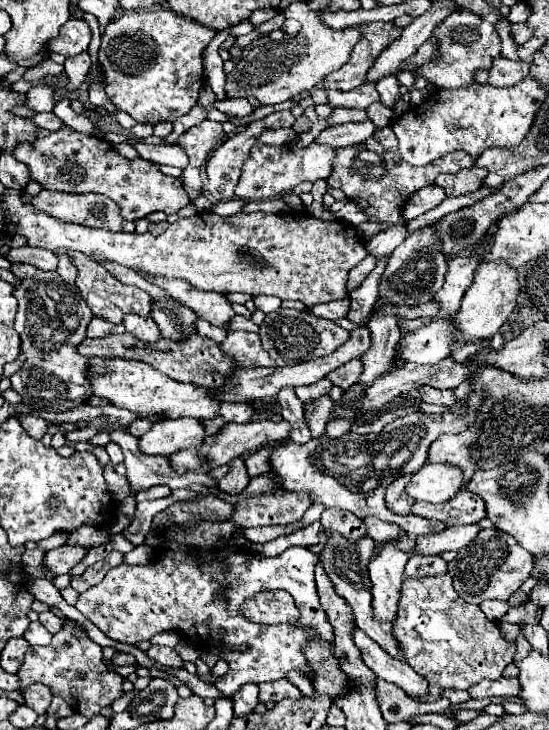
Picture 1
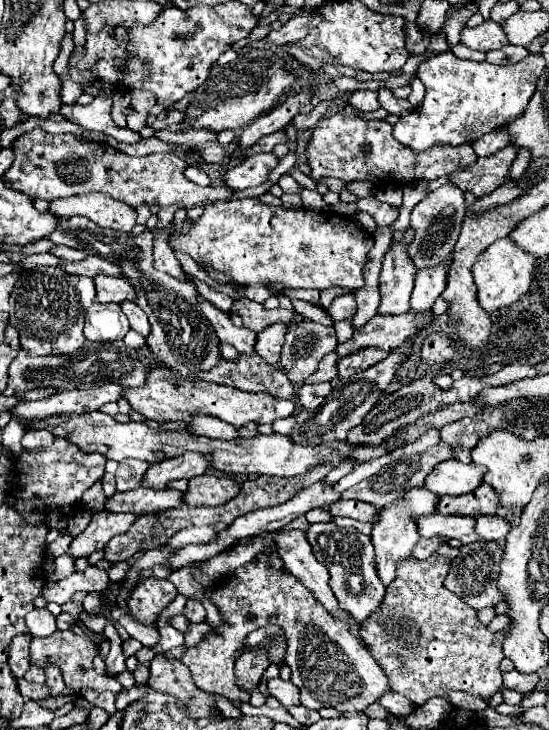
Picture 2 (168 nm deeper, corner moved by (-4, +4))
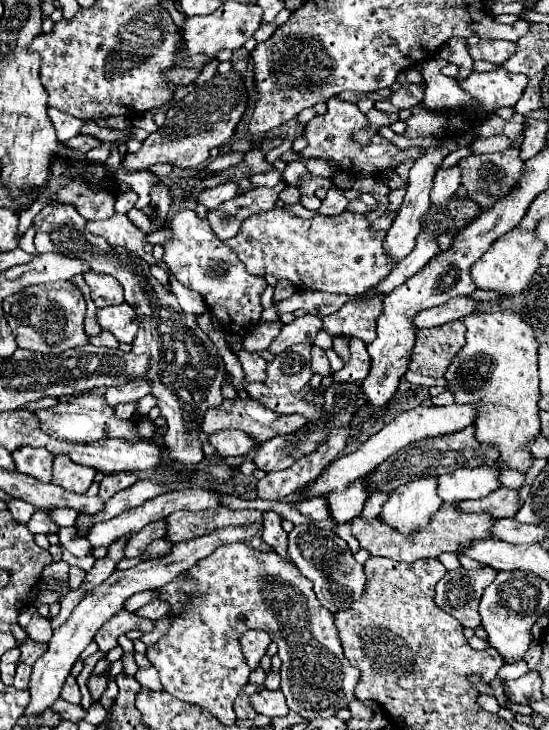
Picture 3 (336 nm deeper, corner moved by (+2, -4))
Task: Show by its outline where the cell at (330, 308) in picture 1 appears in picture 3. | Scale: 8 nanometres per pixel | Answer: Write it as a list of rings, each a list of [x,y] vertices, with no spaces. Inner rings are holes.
[[[382,295],[366,297],[360,301],[350,301],[336,313],[324,317],[324,331],[330,335],[350,335],[360,337],[364,343],[372,343],[376,337],[376,319],[380,317]]]

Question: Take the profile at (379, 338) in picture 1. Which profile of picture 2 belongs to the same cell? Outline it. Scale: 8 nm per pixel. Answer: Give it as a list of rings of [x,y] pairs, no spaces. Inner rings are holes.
[[[408,227],[400,241],[394,241],[384,255],[380,271],[382,303],[378,313],[400,315],[410,311],[410,291],[414,287],[416,265],[408,255],[408,245],[414,241],[414,229]]]

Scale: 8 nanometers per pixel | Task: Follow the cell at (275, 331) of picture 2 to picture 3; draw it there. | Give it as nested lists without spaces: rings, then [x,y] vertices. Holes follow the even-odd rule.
[[[304,315],[294,319],[292,323],[284,325],[280,335],[270,343],[270,347],[266,351],[270,351],[272,355],[280,355],[284,349],[288,349],[290,345],[296,343],[312,343],[316,333],[322,329],[322,319],[314,317],[314,315]]]

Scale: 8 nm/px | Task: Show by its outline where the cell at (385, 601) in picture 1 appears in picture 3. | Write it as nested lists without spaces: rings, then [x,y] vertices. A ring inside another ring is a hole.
[[[422,477],[398,487],[384,503],[378,519],[402,535],[412,535],[428,527],[428,519],[440,507],[442,499],[436,493],[436,477]]]

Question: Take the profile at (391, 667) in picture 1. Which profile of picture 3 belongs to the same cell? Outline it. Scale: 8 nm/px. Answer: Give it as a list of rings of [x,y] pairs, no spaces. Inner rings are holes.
[[[274,511],[264,513],[264,533],[262,539],[280,555],[288,559],[288,533],[282,529],[280,515]]]

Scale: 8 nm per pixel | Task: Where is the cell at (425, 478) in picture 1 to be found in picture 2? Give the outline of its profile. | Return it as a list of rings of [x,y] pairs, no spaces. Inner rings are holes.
[[[450,459],[440,463],[428,477],[426,487],[436,495],[466,495],[482,485],[482,475],[486,467],[476,463],[458,463],[458,459]]]

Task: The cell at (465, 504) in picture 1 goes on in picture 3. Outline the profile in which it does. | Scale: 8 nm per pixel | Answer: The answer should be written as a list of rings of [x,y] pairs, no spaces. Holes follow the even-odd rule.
[[[502,485],[492,495],[486,495],[484,499],[474,499],[468,503],[458,503],[458,507],[462,511],[468,511],[468,513],[484,511],[494,519],[514,517],[518,511],[518,491],[512,491],[512,489]]]

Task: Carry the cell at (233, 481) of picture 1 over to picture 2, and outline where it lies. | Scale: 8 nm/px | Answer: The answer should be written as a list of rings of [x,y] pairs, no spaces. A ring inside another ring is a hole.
[[[200,475],[198,479],[190,479],[188,491],[184,493],[184,503],[190,507],[216,507],[234,499],[238,491],[238,483],[230,477]]]

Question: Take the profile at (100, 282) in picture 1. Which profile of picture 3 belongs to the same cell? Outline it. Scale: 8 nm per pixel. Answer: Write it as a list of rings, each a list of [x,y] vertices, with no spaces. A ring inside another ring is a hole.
[[[88,271],[88,275],[84,275],[84,279],[90,285],[92,301],[94,301],[96,307],[108,307],[108,305],[124,303],[122,285],[114,277],[98,275],[94,271]]]

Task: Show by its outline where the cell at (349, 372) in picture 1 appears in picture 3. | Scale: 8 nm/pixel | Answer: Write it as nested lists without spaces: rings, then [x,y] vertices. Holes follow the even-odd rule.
[[[350,339],[350,359],[348,363],[332,373],[334,383],[348,383],[348,381],[364,381],[368,375],[368,367],[372,367],[370,355],[366,351],[366,343],[362,339]]]

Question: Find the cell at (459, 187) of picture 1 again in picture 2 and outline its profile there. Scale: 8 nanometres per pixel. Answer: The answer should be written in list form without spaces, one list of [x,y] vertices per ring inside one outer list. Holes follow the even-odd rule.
[[[508,145],[488,157],[478,157],[474,165],[454,171],[448,179],[462,191],[470,191],[476,197],[488,195],[510,181],[510,165],[516,159],[518,147]]]

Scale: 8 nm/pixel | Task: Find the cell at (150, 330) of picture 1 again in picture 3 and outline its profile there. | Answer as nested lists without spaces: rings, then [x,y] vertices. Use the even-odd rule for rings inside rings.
[[[128,303],[98,309],[96,319],[98,319],[100,327],[112,331],[118,341],[122,341],[122,343],[134,341],[136,331],[138,331],[138,319]]]

